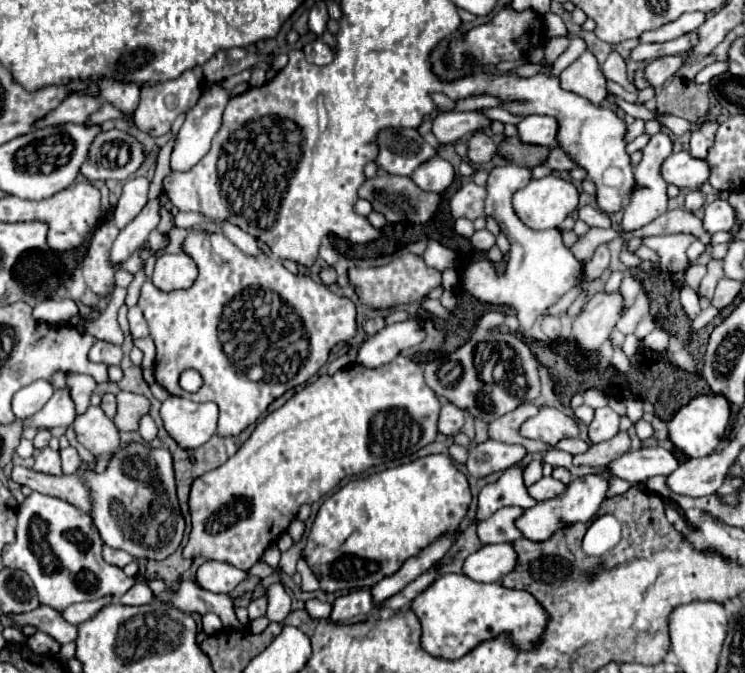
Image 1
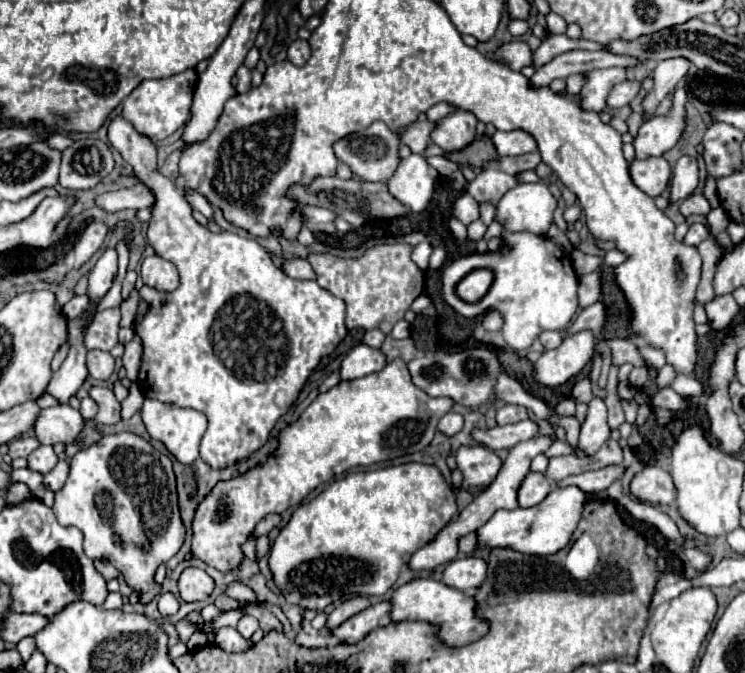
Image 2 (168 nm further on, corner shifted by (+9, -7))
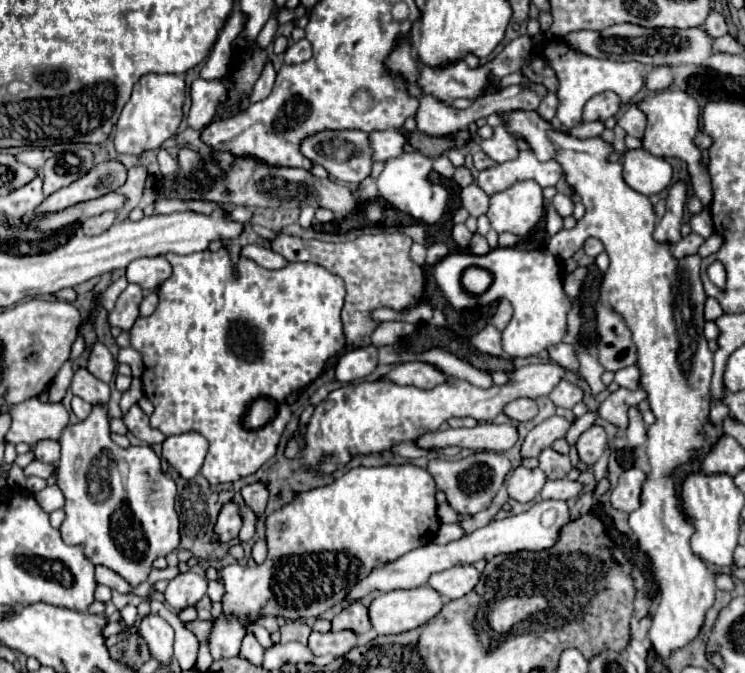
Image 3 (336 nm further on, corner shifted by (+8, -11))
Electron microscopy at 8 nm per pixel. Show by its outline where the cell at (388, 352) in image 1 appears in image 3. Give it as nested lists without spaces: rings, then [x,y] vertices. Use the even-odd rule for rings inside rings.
[[[375,346],[355,348],[339,358],[335,366],[335,378],[343,384],[357,382],[369,376],[375,368],[377,368],[377,348]]]

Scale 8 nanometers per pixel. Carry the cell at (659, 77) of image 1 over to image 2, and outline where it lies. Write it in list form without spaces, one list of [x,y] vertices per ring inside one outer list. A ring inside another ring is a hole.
[[[626,80],[622,84],[616,84],[614,90],[608,96],[608,106],[610,108],[618,108],[618,106],[628,104],[632,98],[636,98],[640,88],[642,88],[640,80]]]

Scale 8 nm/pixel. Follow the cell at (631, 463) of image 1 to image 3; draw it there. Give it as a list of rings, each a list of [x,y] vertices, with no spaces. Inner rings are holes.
[[[567,478],[553,480],[553,482],[545,482],[545,486],[541,488],[541,500],[567,500],[577,496],[579,492],[581,492],[579,482],[571,482]]]

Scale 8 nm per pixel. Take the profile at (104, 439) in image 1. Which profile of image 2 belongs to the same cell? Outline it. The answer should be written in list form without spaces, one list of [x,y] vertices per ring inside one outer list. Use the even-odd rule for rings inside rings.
[[[56,404],[42,410],[36,420],[36,438],[40,444],[64,444],[70,446],[84,434],[84,418],[68,404]]]

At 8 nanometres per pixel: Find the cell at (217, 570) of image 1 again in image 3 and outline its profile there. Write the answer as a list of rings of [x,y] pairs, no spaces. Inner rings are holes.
[[[191,570],[169,580],[165,588],[165,602],[175,610],[195,606],[207,592],[207,580]]]

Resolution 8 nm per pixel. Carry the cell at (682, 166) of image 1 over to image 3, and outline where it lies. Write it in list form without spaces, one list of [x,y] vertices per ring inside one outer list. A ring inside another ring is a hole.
[[[643,148],[627,150],[621,164],[623,164],[625,182],[633,190],[637,190],[645,196],[659,194],[661,190],[665,190],[671,184],[671,176],[673,176],[671,164],[663,158],[649,154]]]

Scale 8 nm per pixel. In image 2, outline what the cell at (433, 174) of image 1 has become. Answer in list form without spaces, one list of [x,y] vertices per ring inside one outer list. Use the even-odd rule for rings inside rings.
[[[410,154],[408,158],[402,158],[398,170],[388,180],[388,188],[390,194],[406,204],[412,212],[422,212],[434,194],[436,178],[438,170],[434,170],[424,156]]]

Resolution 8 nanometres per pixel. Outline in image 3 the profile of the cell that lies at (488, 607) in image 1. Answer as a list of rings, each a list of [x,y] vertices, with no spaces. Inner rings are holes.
[[[431,586],[393,590],[371,602],[369,620],[379,636],[401,634],[431,620],[441,606],[441,596]]]

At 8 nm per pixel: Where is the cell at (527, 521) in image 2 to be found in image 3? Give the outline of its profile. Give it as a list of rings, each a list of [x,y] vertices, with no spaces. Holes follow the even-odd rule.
[[[539,500],[531,510],[523,512],[523,514],[513,514],[505,520],[495,520],[489,522],[487,526],[471,532],[469,536],[463,536],[455,542],[449,544],[435,544],[429,542],[425,546],[419,546],[411,552],[407,552],[405,556],[387,562],[379,568],[373,568],[371,574],[367,578],[363,578],[361,582],[357,582],[349,594],[345,596],[347,602],[355,602],[361,600],[363,596],[367,596],[369,592],[391,592],[391,590],[399,590],[399,588],[417,588],[421,584],[425,584],[429,580],[429,576],[433,572],[443,572],[447,568],[453,568],[457,564],[475,564],[481,558],[491,558],[497,554],[507,554],[507,552],[519,552],[519,550],[543,550],[549,548],[551,544],[555,544],[559,530],[569,522],[569,508],[563,500]]]

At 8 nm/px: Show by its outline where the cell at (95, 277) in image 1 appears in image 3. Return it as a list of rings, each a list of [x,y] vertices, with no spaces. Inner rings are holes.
[[[103,212],[103,214],[99,214],[99,216],[93,216],[93,218],[83,220],[81,228],[83,228],[83,232],[85,232],[87,236],[95,236],[95,234],[99,234],[99,232],[105,232],[113,222],[115,222],[115,214],[113,214],[113,212]]]

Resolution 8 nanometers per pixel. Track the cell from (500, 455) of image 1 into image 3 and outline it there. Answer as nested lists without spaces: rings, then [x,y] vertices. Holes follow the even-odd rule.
[[[477,452],[473,456],[459,458],[459,460],[431,458],[427,462],[427,470],[435,478],[437,490],[445,492],[449,506],[457,514],[465,516],[465,514],[477,514],[481,510],[489,508],[491,500],[495,498],[495,494],[499,492],[499,488],[505,480],[507,472],[511,470],[511,462],[499,452]]]

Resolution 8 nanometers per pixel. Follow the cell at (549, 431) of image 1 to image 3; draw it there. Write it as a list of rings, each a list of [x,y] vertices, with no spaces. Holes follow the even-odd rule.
[[[477,424],[475,428],[447,428],[425,432],[415,440],[423,450],[437,450],[449,446],[461,446],[469,450],[509,450],[517,440],[517,428],[513,424]]]

